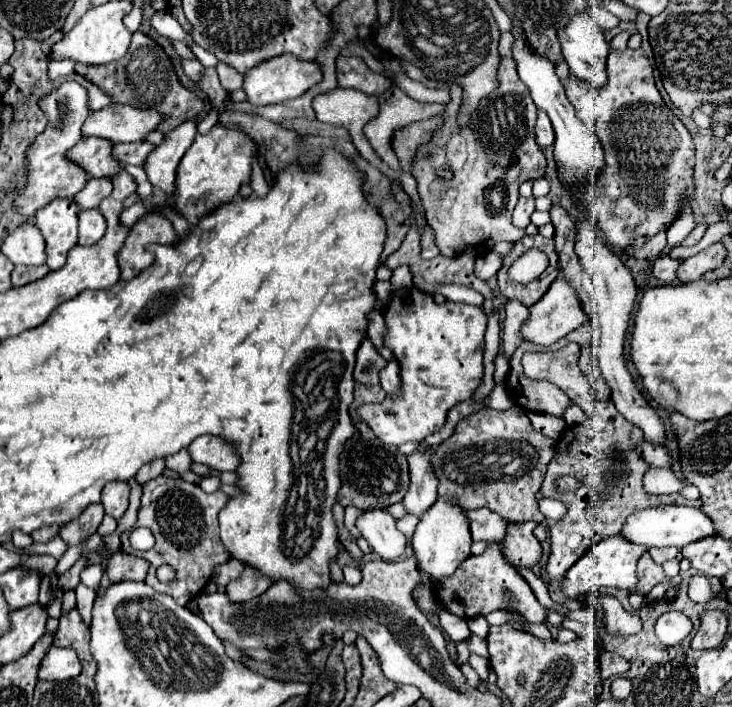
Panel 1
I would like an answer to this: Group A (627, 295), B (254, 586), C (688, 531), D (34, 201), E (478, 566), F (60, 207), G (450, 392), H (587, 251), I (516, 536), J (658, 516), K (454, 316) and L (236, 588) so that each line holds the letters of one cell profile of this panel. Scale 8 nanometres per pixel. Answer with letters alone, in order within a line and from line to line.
A H
B L
C J
D
E
F
G K
I

